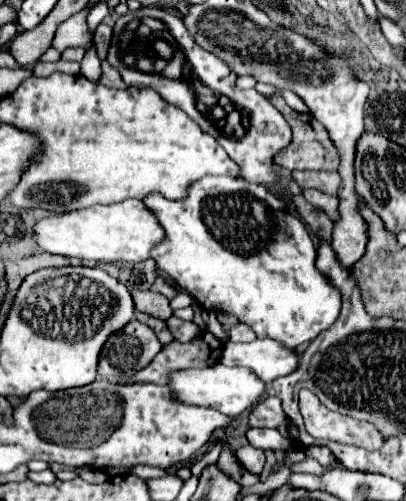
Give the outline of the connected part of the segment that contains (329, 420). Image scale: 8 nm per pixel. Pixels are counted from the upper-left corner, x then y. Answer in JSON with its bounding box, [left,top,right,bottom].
[300,389,386,449]

